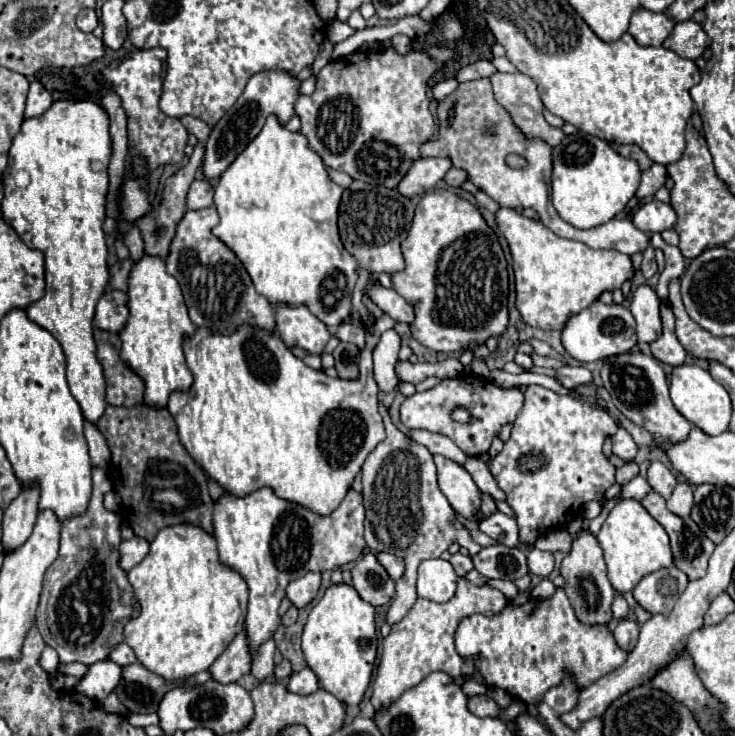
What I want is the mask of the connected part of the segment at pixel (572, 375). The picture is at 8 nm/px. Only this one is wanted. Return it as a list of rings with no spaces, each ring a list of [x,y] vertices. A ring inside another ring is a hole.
[[[563,366],[560,369],[557,369],[557,381],[565,387],[577,387],[581,383],[589,383],[591,381],[591,373],[584,366]]]

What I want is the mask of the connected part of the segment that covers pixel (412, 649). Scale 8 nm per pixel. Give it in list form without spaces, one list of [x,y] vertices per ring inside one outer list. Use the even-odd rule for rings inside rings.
[[[459,579],[457,587],[459,589],[455,597],[447,603],[433,603],[427,599],[417,599],[411,611],[407,613],[407,617],[401,623],[395,623],[391,627],[389,637],[385,637],[383,641],[383,655],[381,655],[381,663],[377,669],[377,679],[373,683],[371,703],[375,707],[375,713],[381,711],[381,707],[389,707],[393,699],[399,699],[407,689],[421,683],[421,679],[425,679],[433,671],[447,673],[453,679],[453,683],[457,683],[459,687],[467,679],[477,675],[475,659],[461,657],[457,653],[455,631],[465,617],[471,617],[475,613],[489,615],[489,617],[499,615],[509,603],[509,599],[499,589],[477,587],[469,583],[467,579]]]

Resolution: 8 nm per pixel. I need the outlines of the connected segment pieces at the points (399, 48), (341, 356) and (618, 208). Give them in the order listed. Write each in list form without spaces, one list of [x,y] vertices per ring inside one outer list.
[[[395,35],[395,37],[391,39],[391,47],[393,47],[397,53],[405,55],[405,53],[411,51],[411,39],[405,37],[405,35]]]
[[[339,343],[333,351],[337,377],[345,381],[359,379],[359,347],[355,343]]]
[[[589,133],[567,135],[553,149],[553,205],[561,219],[577,229],[593,229],[621,213],[635,195],[641,181],[641,169],[633,159],[621,157],[607,141]]]

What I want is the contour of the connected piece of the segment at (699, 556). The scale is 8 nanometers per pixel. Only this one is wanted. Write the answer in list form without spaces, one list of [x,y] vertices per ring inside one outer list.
[[[651,491],[651,493],[641,501],[641,505],[643,505],[643,507],[649,511],[649,515],[651,515],[657,523],[661,523],[661,527],[667,531],[669,541],[671,541],[671,551],[673,551],[673,563],[675,563],[675,567],[681,569],[681,571],[685,571],[685,575],[689,577],[689,581],[701,579],[701,577],[707,573],[707,561],[709,561],[709,555],[711,555],[713,549],[715,549],[715,543],[697,527],[697,523],[693,523],[691,517],[683,519],[683,517],[671,513],[671,511],[665,507],[665,499],[663,499],[659,493]]]

